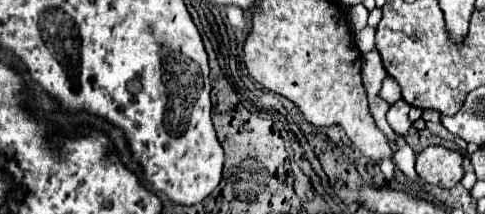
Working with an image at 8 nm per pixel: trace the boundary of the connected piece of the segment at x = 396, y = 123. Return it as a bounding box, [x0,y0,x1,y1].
[386,99,412,136]

